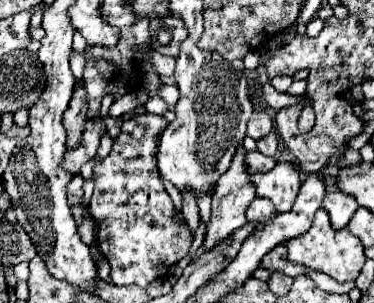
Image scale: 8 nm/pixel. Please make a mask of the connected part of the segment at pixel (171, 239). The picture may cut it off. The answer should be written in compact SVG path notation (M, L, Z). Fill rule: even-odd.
M150 113L124 121L110 155L94 167L96 187L88 211L96 221L98 247L112 267L110 279L114 285L148 287L190 251L190 227L184 217L176 213L152 159L154 139L164 127L164 117Z

